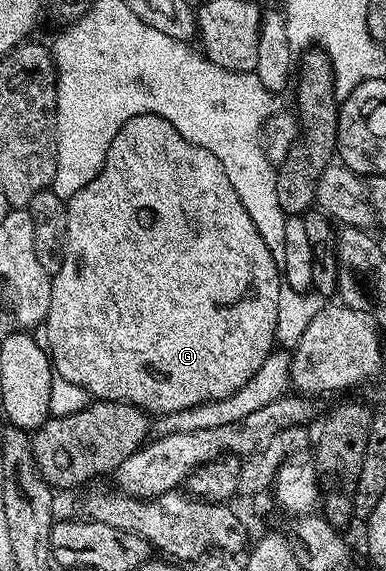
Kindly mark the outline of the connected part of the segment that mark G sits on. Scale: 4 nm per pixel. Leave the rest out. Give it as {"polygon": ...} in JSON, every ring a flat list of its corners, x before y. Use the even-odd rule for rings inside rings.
{"polygon":[[139,114,126,120,126,124,122,124,122,128,118,128,118,136,114,136,114,140,110,140,110,148,106,152,106,164,102,164,102,172,98,172,98,176,94,176,94,180,90,180,90,184,86,184,86,188,74,192,74,196,67,199,67,204,68,227,66,228,64,258,60,262,59,268,51,275,50,308,48,317,42,326,42,330,48,333,46,349,52,359,55,373,59,377,70,380,70,384,78,384,78,388,82,388,93,399,105,402,128,402,152,416,155,414,171,416,178,413,179,410,192,410,196,406,203,406,206,402,222,400,226,396,238,392,238,388,242,388,242,384,246,384,246,380,250,380,250,376,254,376,254,372,258,372,258,368,262,368,262,360,266,360,266,356,272,353,277,345,276,321,278,320,279,300,282,295,282,270,274,260,270,248,266,248,266,240,262,240,258,228,254,228,254,220,250,220,246,208,242,208,242,200,238,200,238,192,234,192,234,184,230,184,230,176,226,176,226,172,222,172,222,164,218,164,218,156,214,156,214,152,206,152,206,148,198,148,198,144,190,144,190,140,186,140,178,132,178,128,174,128,174,124,170,124,170,120,162,120,162,116,153,114]]}

